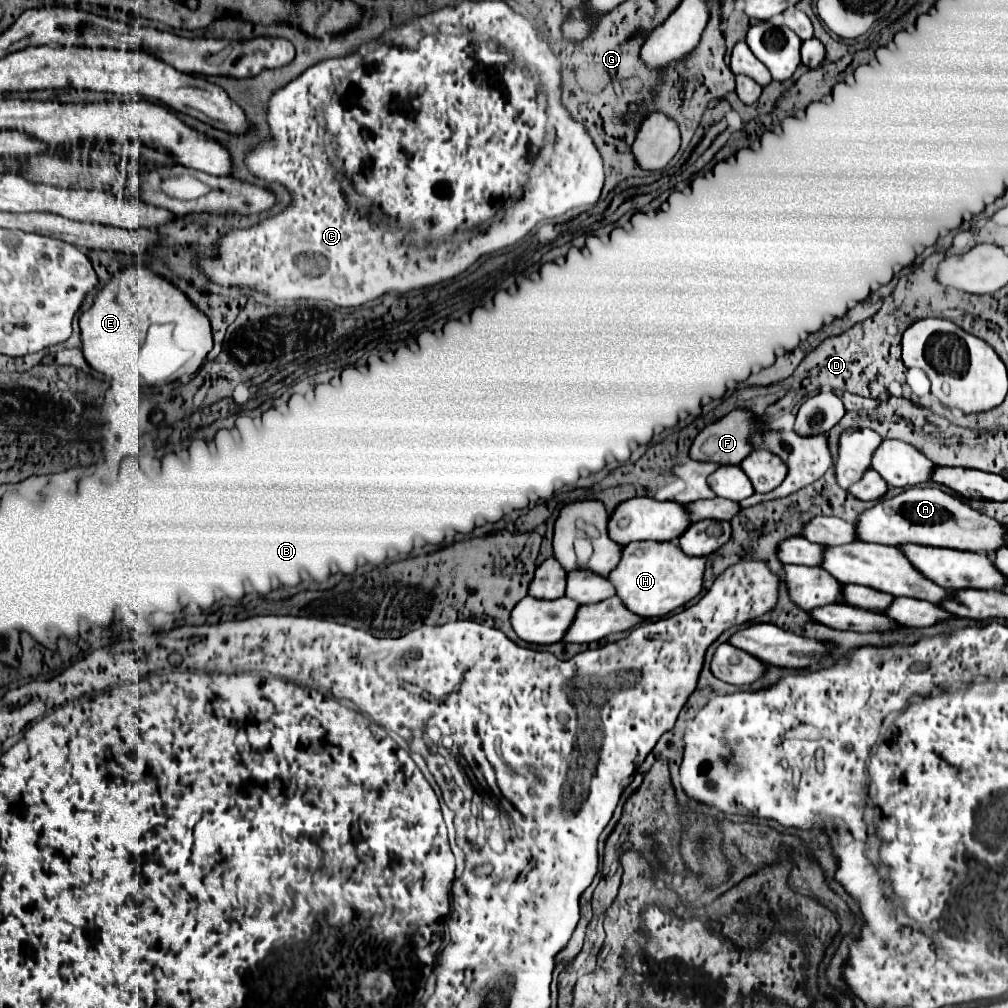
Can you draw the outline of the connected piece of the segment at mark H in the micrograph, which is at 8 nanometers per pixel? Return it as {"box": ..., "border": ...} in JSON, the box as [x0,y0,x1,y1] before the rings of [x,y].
{"box":[607,542,705,618],"border":[[[633,542],[621,550],[621,560],[607,580],[613,584],[617,598],[633,614],[643,618],[661,618],[671,610],[687,604],[701,590],[705,558],[685,556],[677,542]]]}

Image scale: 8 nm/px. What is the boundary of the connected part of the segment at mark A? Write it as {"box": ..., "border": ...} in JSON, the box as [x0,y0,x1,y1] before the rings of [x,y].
{"box":[855,486,1005,554],"border":[[[913,486],[893,498],[881,498],[873,508],[867,508],[865,512],[861,512],[861,516],[857,516],[855,532],[859,540],[889,546],[915,542],[923,546],[971,550],[983,554],[1005,546],[1003,528],[997,520],[979,514],[959,496],[953,496],[937,486]]]}

